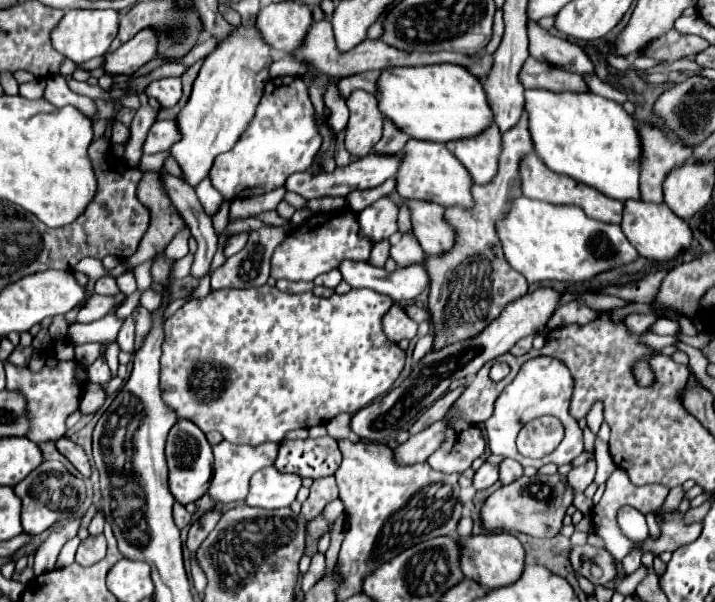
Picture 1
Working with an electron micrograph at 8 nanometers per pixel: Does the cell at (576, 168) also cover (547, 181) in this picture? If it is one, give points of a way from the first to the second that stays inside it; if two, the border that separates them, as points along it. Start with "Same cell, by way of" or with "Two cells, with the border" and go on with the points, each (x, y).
Two cells, with the border (533, 152), (553, 172), (572, 177), (572, 179), (579, 182), (584, 182), (586, 185), (600, 190), (600, 193), (604, 193), (606, 197), (620, 201)

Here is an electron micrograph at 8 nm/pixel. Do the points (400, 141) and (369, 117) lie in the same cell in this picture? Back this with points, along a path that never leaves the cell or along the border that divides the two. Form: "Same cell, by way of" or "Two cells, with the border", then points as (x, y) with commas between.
Two cells, with the border (373, 152), (374, 145), (376, 145), (376, 143), (379, 143), (380, 139), (382, 138), (385, 119)

